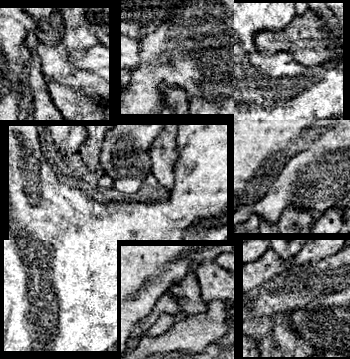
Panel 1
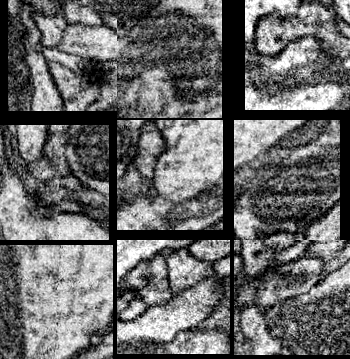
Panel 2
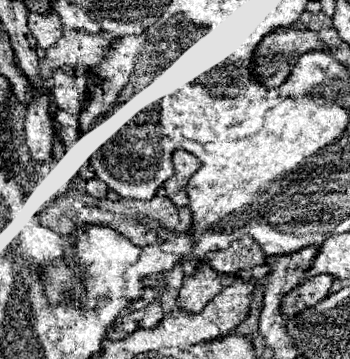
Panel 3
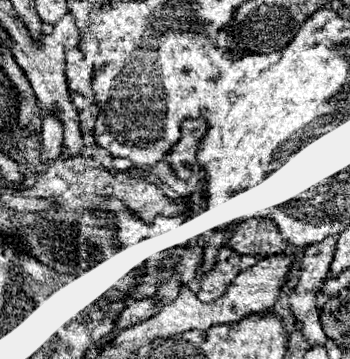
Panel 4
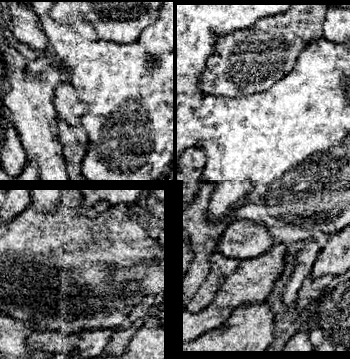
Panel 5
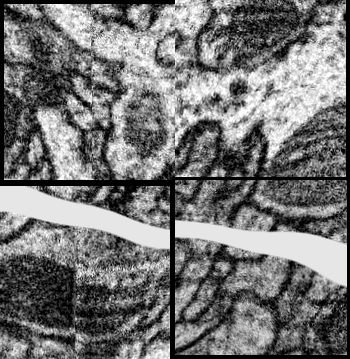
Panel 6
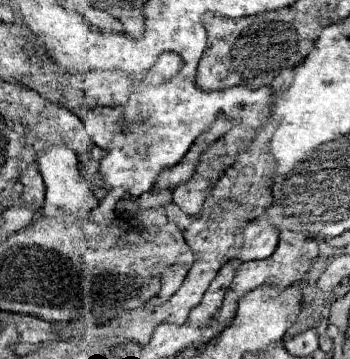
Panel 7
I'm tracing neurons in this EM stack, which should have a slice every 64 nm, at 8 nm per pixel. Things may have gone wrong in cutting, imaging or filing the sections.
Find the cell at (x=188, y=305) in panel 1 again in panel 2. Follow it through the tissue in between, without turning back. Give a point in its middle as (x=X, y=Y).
(x=150, y=281)

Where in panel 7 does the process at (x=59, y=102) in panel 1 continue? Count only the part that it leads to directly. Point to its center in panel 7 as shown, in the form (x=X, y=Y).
(x=100, y=123)

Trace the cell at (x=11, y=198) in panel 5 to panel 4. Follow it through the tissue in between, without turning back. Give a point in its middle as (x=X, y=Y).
(x=52, y=128)

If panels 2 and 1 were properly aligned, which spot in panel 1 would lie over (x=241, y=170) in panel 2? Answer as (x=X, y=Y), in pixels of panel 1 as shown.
(x=269, y=159)

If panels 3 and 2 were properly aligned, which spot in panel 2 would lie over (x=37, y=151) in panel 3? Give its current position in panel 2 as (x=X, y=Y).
(x=25, y=161)

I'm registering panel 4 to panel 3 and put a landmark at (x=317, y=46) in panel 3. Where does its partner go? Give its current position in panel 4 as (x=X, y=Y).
(x=319, y=9)

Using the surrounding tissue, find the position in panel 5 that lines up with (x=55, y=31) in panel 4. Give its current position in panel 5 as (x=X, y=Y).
(x=40, y=63)

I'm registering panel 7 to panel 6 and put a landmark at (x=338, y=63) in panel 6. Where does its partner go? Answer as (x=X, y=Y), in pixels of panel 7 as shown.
(x=339, y=89)

